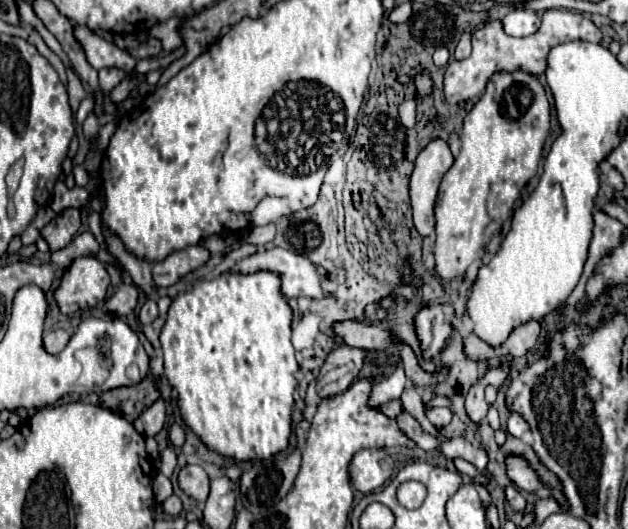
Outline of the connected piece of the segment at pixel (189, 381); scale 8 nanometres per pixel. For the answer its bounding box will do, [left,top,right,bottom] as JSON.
[161,271,299,463]

